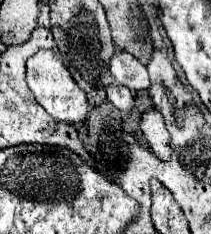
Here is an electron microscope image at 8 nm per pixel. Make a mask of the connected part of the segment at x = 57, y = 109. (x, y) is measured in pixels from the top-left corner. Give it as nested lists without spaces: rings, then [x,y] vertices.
[[[38,51],[34,57],[26,61],[26,81],[32,89],[36,101],[56,119],[74,127],[80,127],[88,117],[88,101],[84,91],[76,85],[72,75],[66,71],[62,59],[58,59],[52,51]]]

